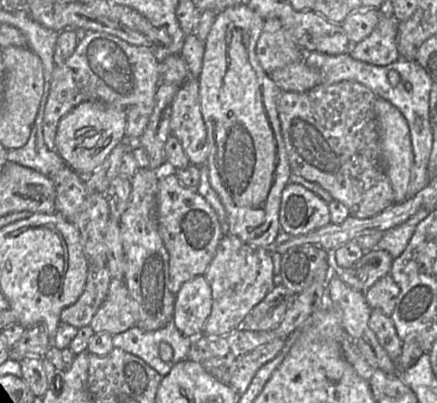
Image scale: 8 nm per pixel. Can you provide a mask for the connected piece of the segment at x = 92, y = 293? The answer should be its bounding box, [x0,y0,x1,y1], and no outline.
[60,259,111,329]

